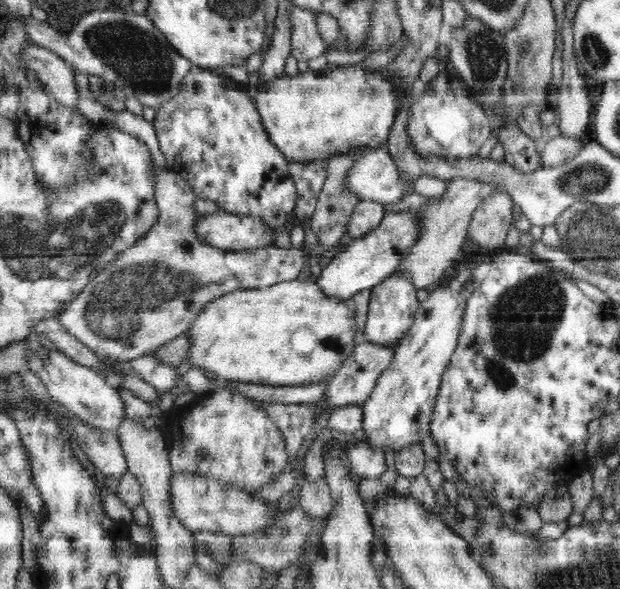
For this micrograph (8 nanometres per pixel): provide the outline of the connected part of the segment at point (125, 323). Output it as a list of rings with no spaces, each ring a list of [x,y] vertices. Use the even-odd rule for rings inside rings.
[[[154,161],[152,169],[155,203],[159,209],[158,220],[130,248],[118,253],[115,261],[89,281],[79,296],[58,315],[65,330],[95,352],[103,362],[109,359],[110,363],[130,363],[137,357],[150,354],[161,345],[186,333],[208,303],[215,299],[238,289],[266,288],[297,280],[299,273],[303,271],[303,265],[309,261],[314,263],[311,261],[313,256],[305,254],[303,245],[300,248],[292,245],[287,248],[269,245],[261,249],[227,251],[207,244],[195,232],[195,207],[191,207],[191,201],[195,201],[197,194],[187,180],[171,168],[157,166]]]

